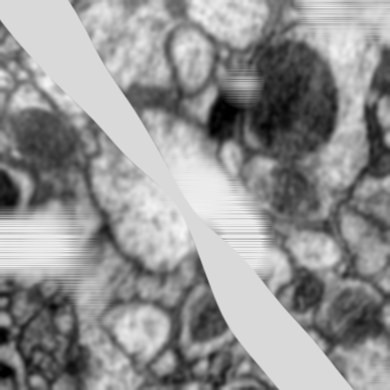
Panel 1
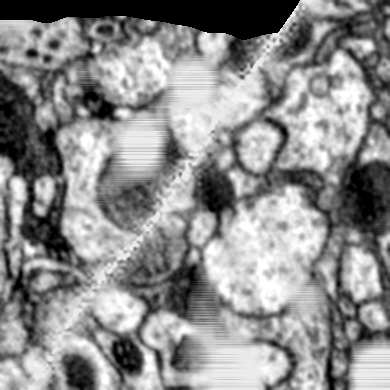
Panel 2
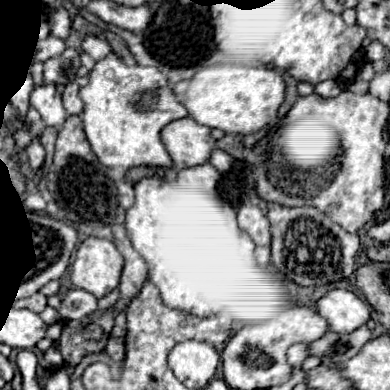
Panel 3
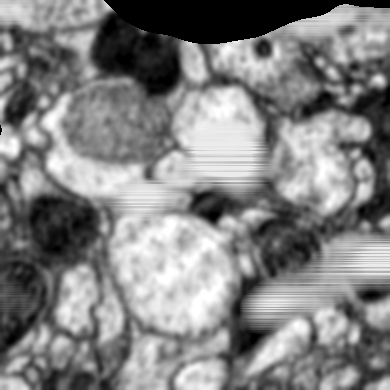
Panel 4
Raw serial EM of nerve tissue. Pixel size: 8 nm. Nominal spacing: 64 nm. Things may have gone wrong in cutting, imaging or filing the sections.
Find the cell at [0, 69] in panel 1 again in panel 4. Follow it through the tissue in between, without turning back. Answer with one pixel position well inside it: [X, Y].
[4, 140]

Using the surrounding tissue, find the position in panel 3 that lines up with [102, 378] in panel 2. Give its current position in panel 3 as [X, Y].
[363, 370]

